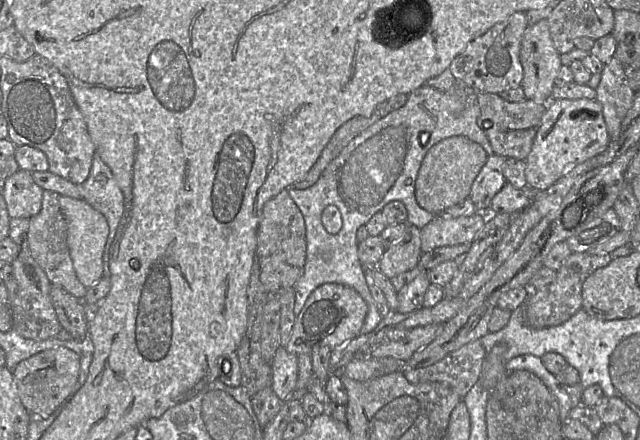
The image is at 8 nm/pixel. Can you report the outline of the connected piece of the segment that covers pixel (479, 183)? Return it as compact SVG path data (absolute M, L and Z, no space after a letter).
M496 154L489 156L486 164L474 180L468 198L473 201L477 212L489 214L493 197L507 183L503 175L505 161L506 158Z

